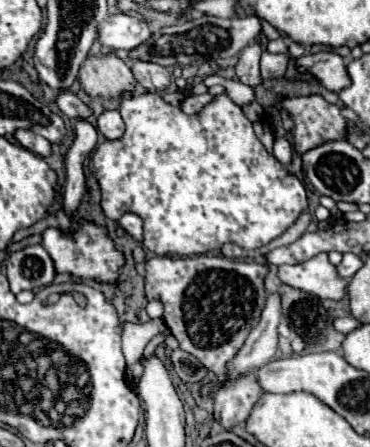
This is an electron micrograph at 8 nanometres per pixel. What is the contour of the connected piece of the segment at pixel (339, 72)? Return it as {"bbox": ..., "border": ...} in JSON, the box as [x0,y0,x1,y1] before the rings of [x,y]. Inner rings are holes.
{"bbox":[296,52,350,92],"border":[[[318,52],[318,54],[304,54],[296,60],[298,72],[310,72],[320,80],[320,84],[332,92],[340,92],[342,88],[350,86],[350,78],[346,74],[344,58],[334,52]]]}

